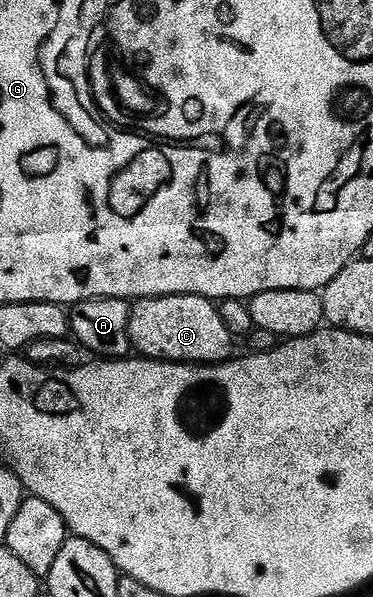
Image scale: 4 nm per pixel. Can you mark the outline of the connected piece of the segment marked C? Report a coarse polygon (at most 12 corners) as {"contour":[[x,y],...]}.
{"contour":[[209,297],[140,300],[134,352],[214,365],[233,334]]}

